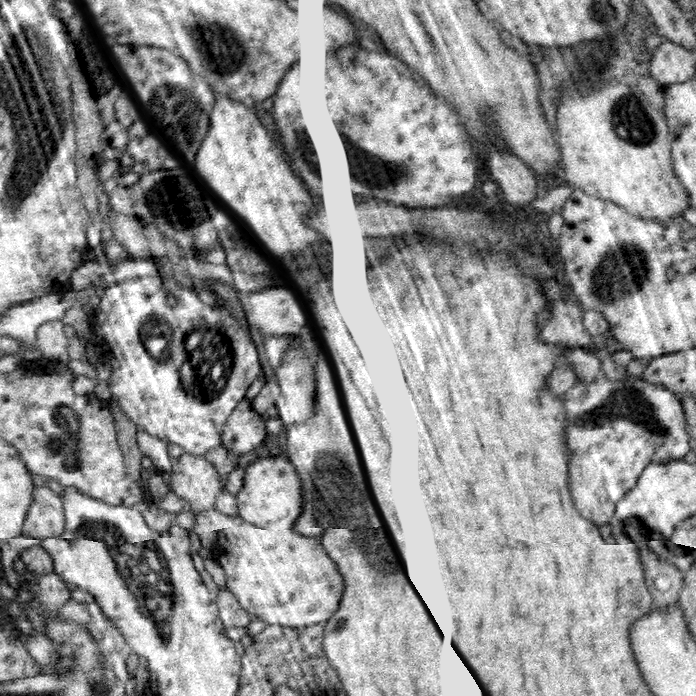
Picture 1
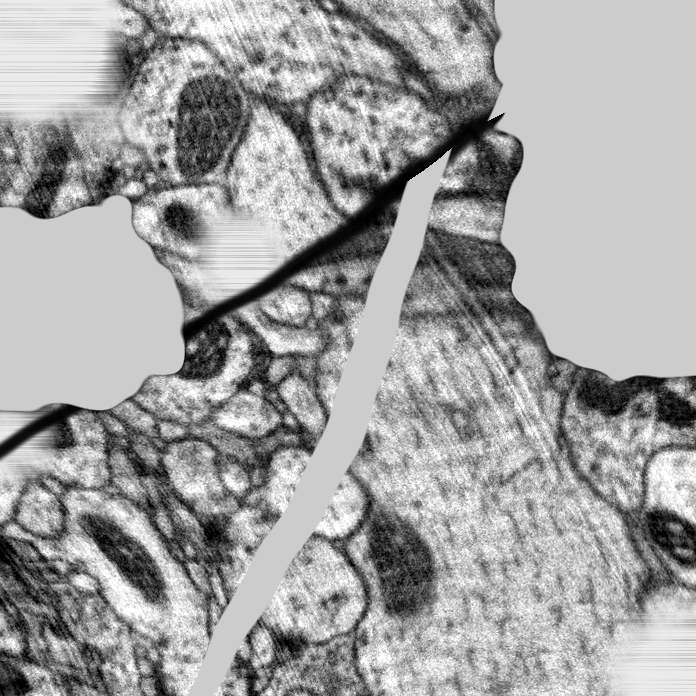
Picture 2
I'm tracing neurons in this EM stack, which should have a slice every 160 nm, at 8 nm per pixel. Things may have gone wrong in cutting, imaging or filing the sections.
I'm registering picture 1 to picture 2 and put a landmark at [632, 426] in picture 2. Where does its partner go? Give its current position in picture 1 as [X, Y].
[615, 453]

